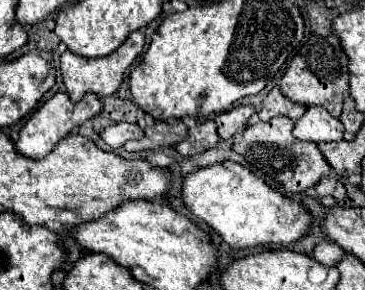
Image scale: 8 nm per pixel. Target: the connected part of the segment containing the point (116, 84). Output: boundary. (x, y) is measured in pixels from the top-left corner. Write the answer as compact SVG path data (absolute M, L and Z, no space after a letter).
M132 32L128 36L128 40L116 52L112 52L110 56L104 56L104 58L80 58L80 56L72 54L70 50L66 50L62 54L60 72L62 72L64 86L66 86L66 92L68 92L70 100L78 102L88 92L94 92L100 98L114 94L120 88L120 84L122 84L124 72L136 60L136 56L142 52L142 48L144 48L144 34L142 32Z

